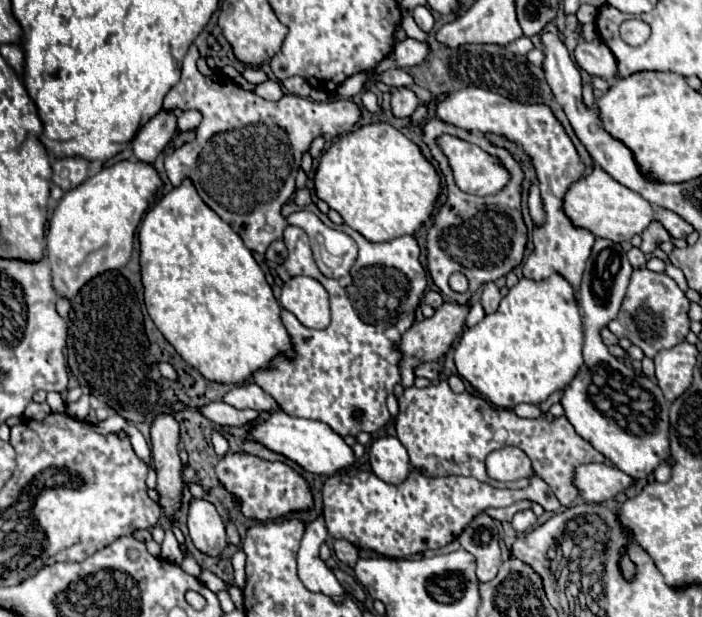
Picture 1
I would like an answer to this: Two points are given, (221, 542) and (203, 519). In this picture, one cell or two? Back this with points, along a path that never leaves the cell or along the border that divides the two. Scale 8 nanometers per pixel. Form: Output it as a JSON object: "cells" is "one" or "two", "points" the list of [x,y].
{"cells":"one","points":[[222,539]]}

